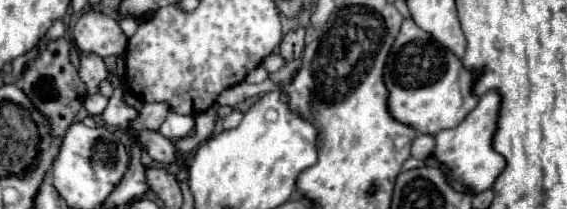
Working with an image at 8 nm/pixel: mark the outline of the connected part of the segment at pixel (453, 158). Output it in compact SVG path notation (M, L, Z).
M488 91L480 97L478 105L474 111L468 113L468 117L452 129L444 129L436 135L436 149L434 157L444 163L450 169L450 175L454 179L460 179L464 185L472 189L472 193L486 191L494 185L496 177L504 171L506 159L494 151L494 133L498 125L498 113L500 113L500 93L498 91Z

